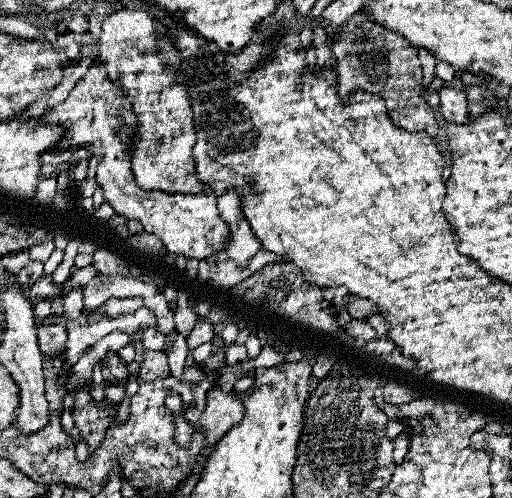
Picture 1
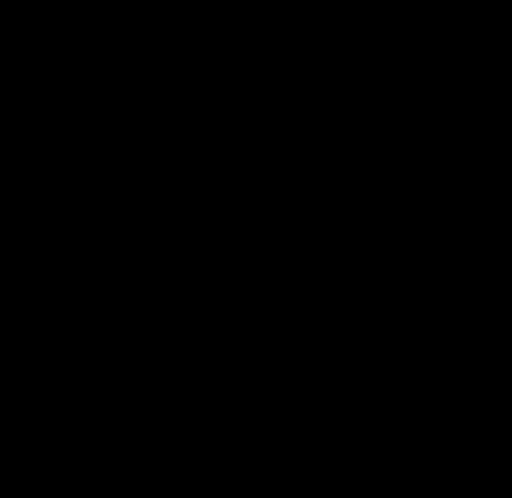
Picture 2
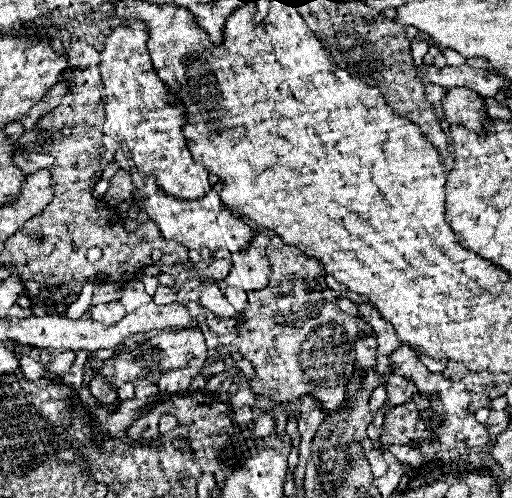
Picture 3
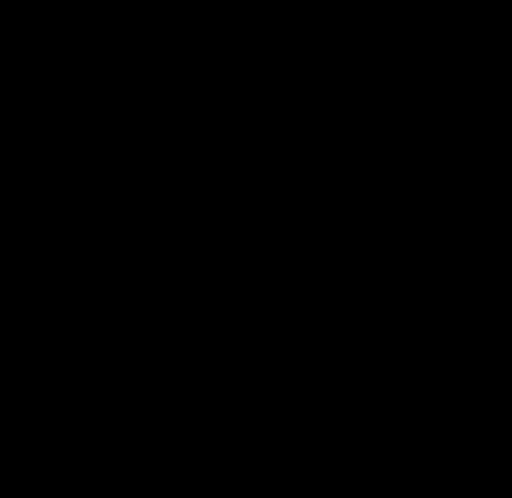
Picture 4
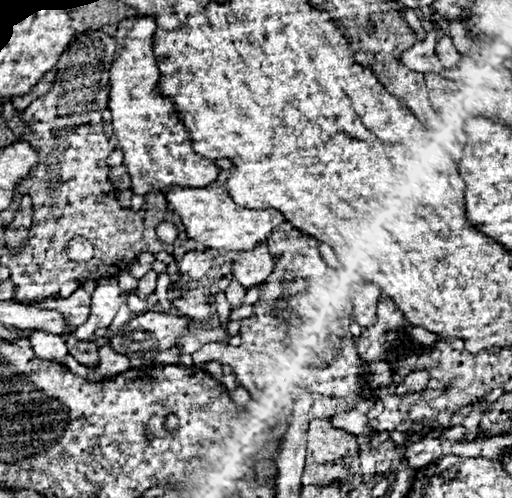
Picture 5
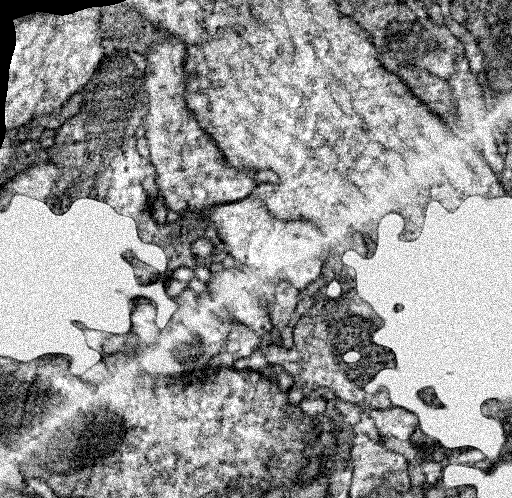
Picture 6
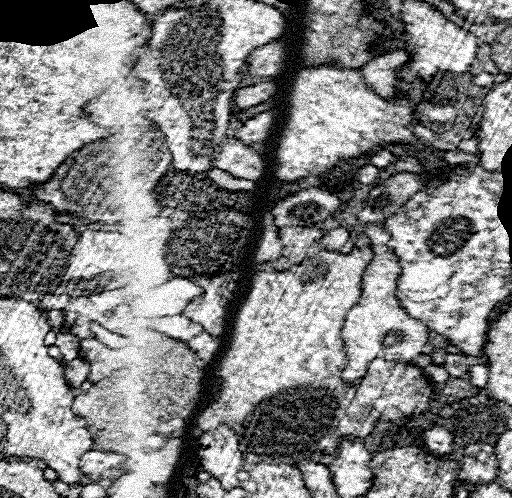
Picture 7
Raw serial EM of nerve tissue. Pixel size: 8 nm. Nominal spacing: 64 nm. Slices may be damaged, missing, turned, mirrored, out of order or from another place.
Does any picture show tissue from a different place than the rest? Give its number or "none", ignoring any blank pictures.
7

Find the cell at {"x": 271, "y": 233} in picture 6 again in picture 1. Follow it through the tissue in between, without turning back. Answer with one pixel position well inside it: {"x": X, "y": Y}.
{"x": 190, "y": 225}

